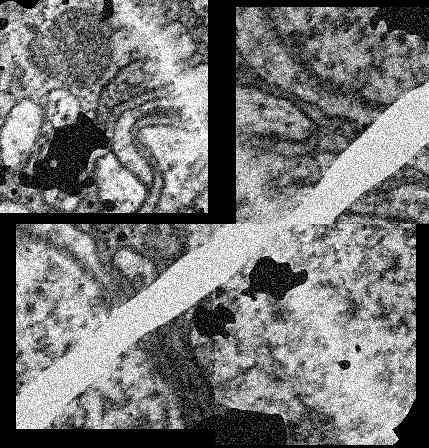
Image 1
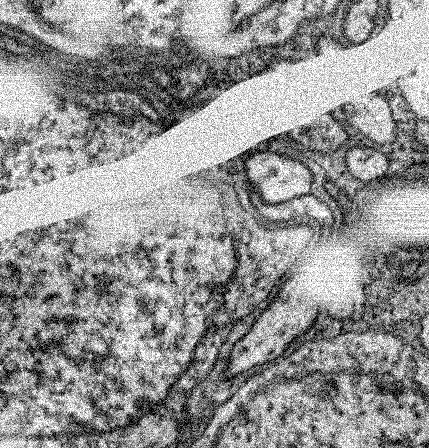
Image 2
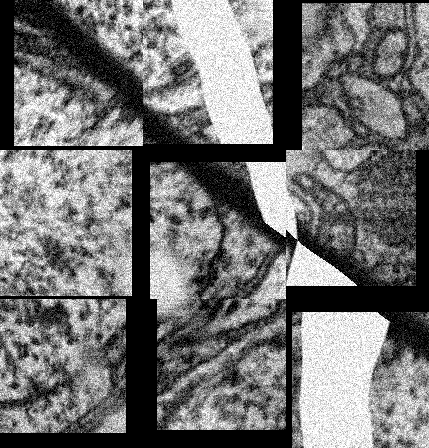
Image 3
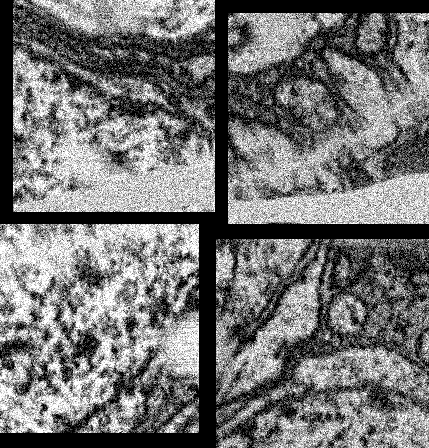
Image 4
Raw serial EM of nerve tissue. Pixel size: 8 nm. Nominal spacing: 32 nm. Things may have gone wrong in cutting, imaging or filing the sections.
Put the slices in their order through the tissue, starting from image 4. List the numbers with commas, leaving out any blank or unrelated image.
4, 3, 2, 1

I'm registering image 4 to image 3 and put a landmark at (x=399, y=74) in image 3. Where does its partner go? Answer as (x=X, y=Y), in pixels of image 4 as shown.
(x=382, y=55)

